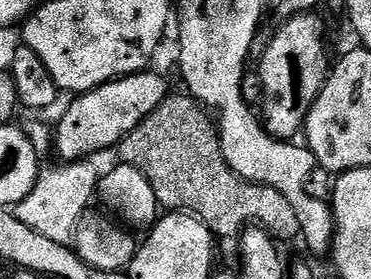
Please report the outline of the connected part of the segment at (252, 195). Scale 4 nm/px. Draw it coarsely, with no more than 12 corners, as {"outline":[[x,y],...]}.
{"outline":[[189,94],[118,142],[159,208],[215,238],[301,236],[284,193],[241,179]]}

